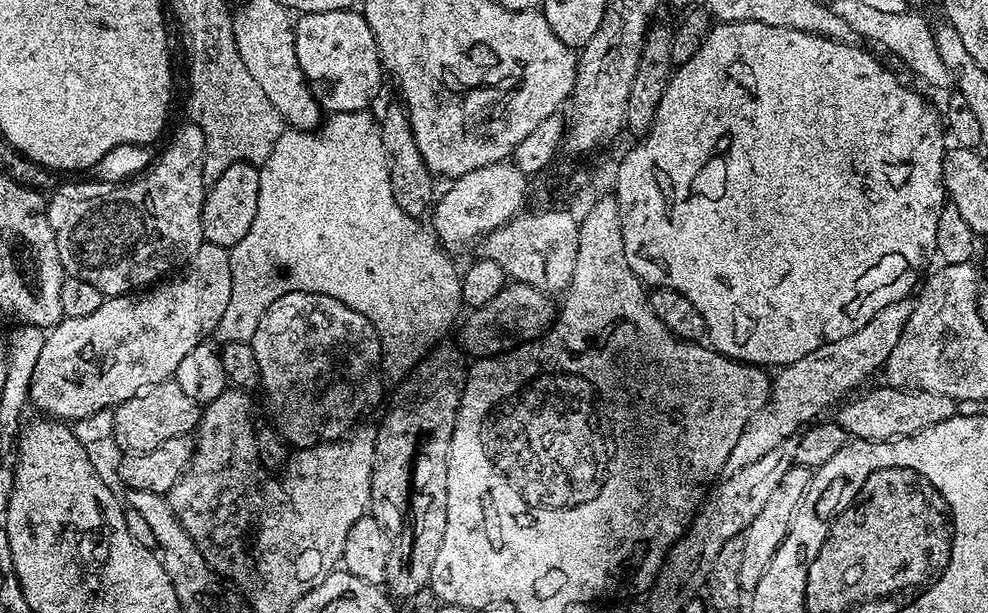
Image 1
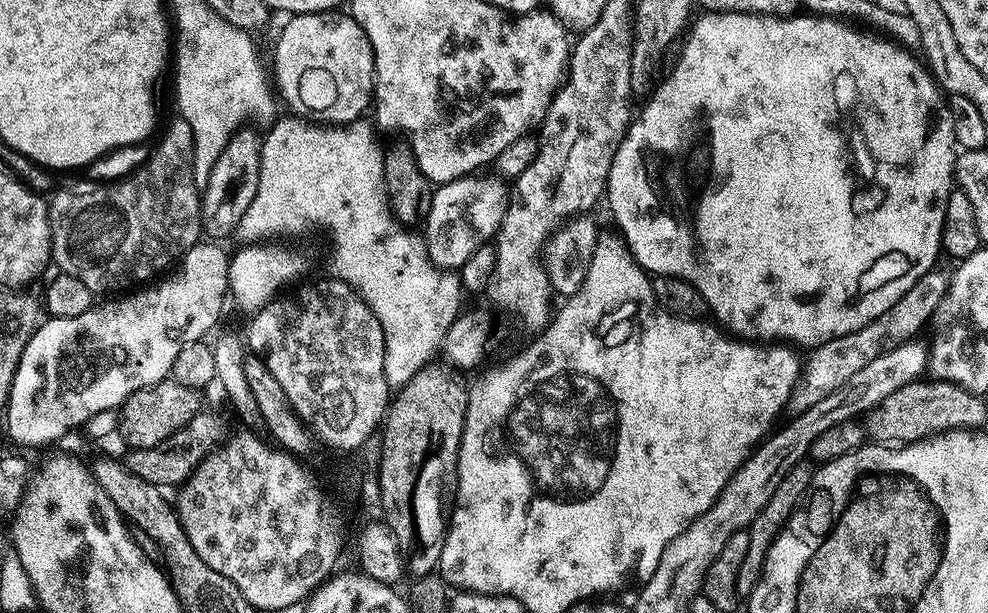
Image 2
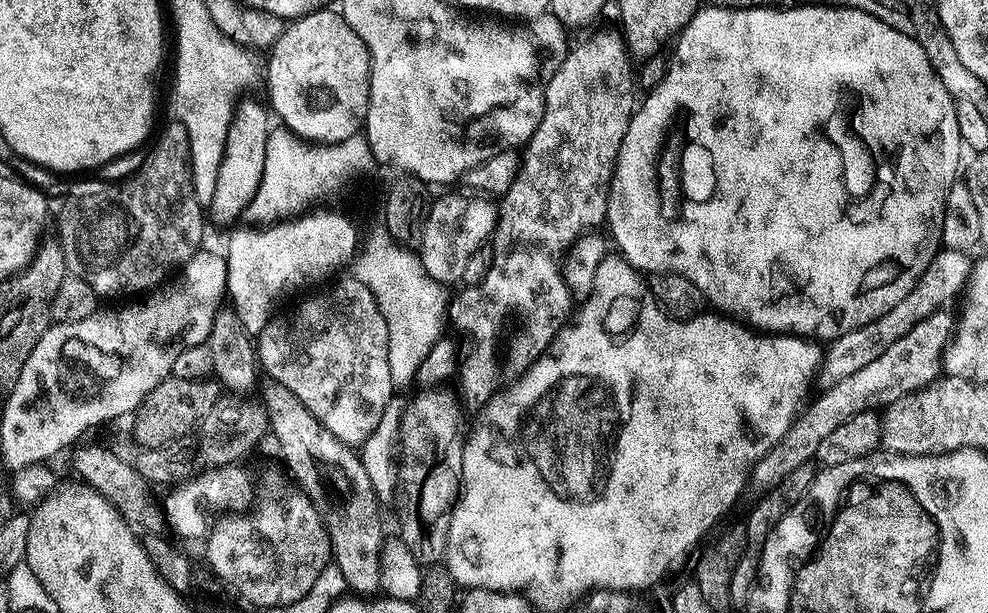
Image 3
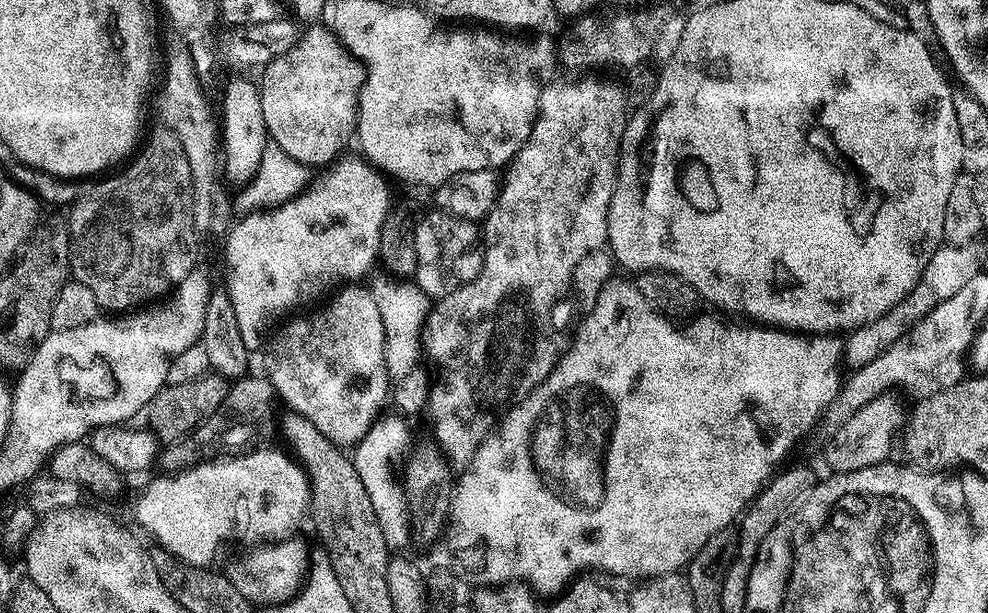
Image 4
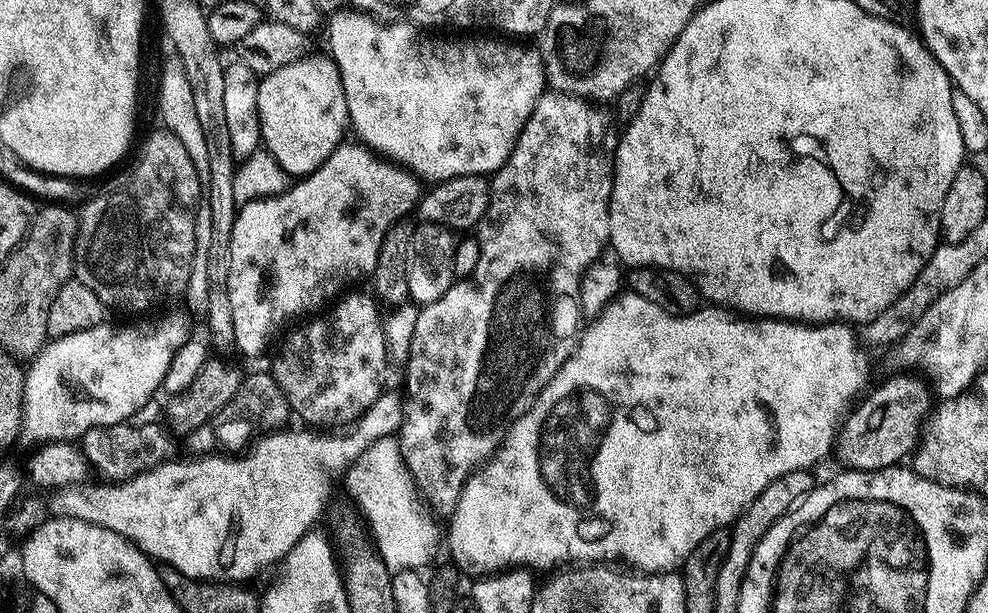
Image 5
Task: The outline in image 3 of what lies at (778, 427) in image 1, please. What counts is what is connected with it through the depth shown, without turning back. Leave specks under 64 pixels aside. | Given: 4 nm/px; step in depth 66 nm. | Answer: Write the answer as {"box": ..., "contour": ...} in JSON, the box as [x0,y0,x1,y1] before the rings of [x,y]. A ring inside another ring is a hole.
{"box":[818,248,970,385],"contour":[[[949,248],[937,252],[928,269],[918,278],[914,290],[910,290],[910,294],[906,294],[902,302],[890,306],[890,310],[886,310],[882,318],[874,318],[874,322],[858,330],[850,330],[850,334],[842,334],[837,340],[831,341],[823,353],[822,363],[818,368],[818,380],[820,376],[821,385],[837,384],[842,382],[842,378],[850,378],[854,370],[862,370],[862,366],[874,362],[874,358],[878,358],[878,354],[882,354],[886,346],[894,346],[898,338],[910,334],[910,330],[914,330],[918,322],[922,322],[934,312],[941,311],[947,300],[954,299],[955,301],[961,295],[968,279],[970,271],[970,260],[968,259],[965,253],[955,252]]]}

